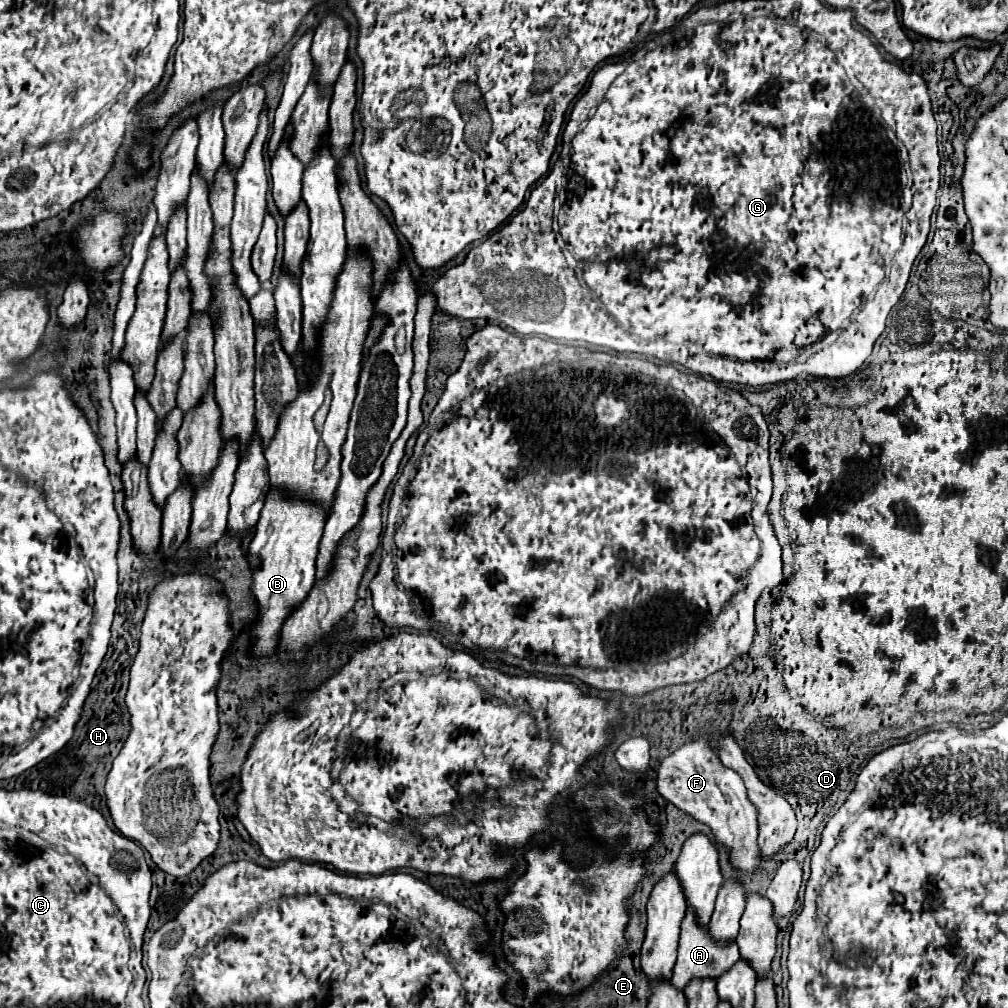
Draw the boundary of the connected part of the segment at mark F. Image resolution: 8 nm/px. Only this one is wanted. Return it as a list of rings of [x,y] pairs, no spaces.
[[[706,734],[690,744],[684,744],[662,760],[658,768],[658,792],[680,810],[708,824],[716,836],[716,842],[732,850],[730,860],[734,866],[752,872],[754,866],[760,864],[760,848],[756,844],[756,808],[746,798],[742,778],[734,770],[722,766],[718,754],[708,746]]]

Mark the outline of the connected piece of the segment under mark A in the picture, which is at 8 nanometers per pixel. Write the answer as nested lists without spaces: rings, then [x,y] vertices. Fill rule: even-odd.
[[[688,906],[680,928],[682,928],[682,932],[680,932],[680,944],[678,944],[678,960],[676,960],[676,966],[672,970],[672,980],[680,990],[684,990],[688,980],[698,978],[698,976],[718,978],[720,974],[724,974],[740,958],[736,942],[734,940],[718,942],[716,938],[712,938],[708,926],[706,928],[700,926],[700,922],[696,918],[696,912],[692,912],[692,906]]]

